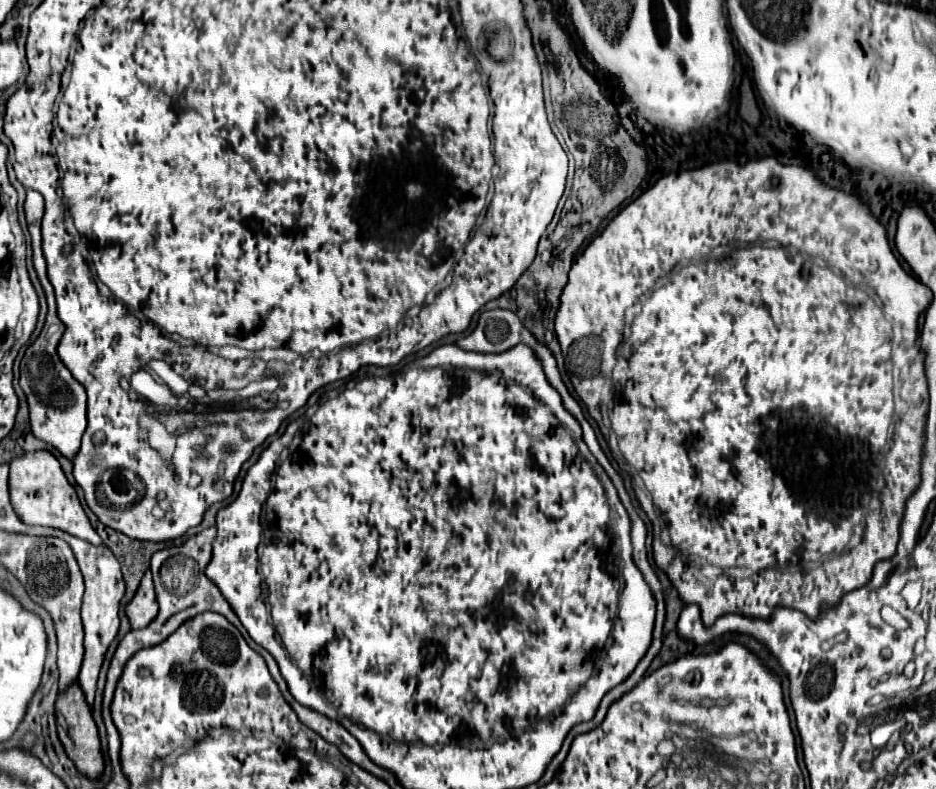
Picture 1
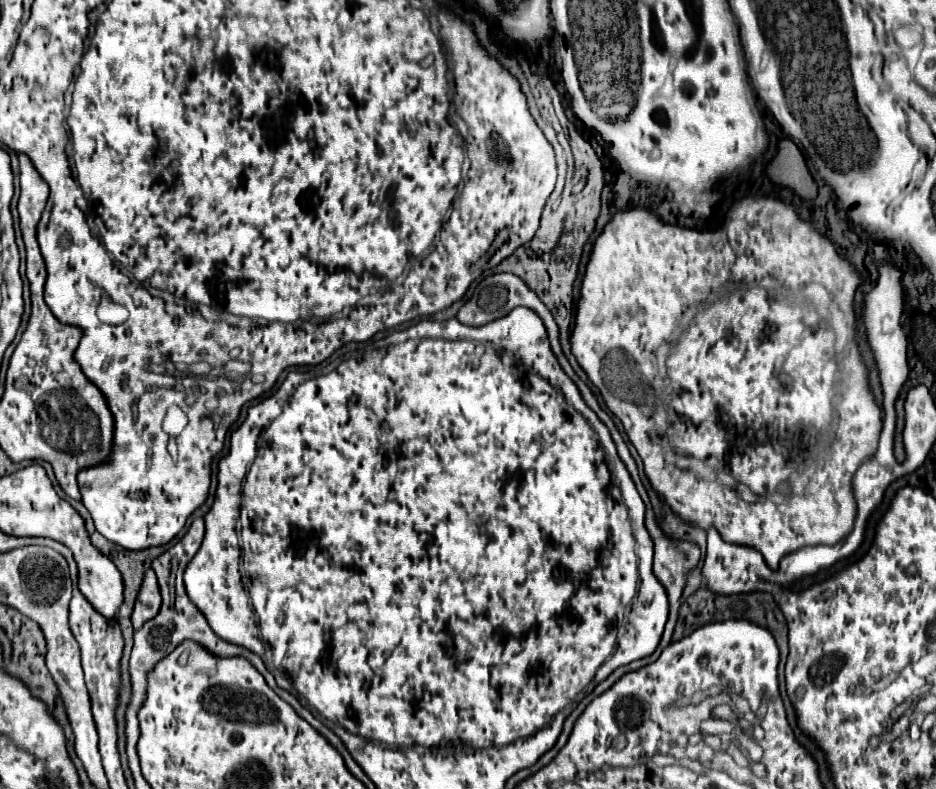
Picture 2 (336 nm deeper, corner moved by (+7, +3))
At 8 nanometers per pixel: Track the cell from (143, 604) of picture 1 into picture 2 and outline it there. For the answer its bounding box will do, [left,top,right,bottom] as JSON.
[132,568,162,630]

